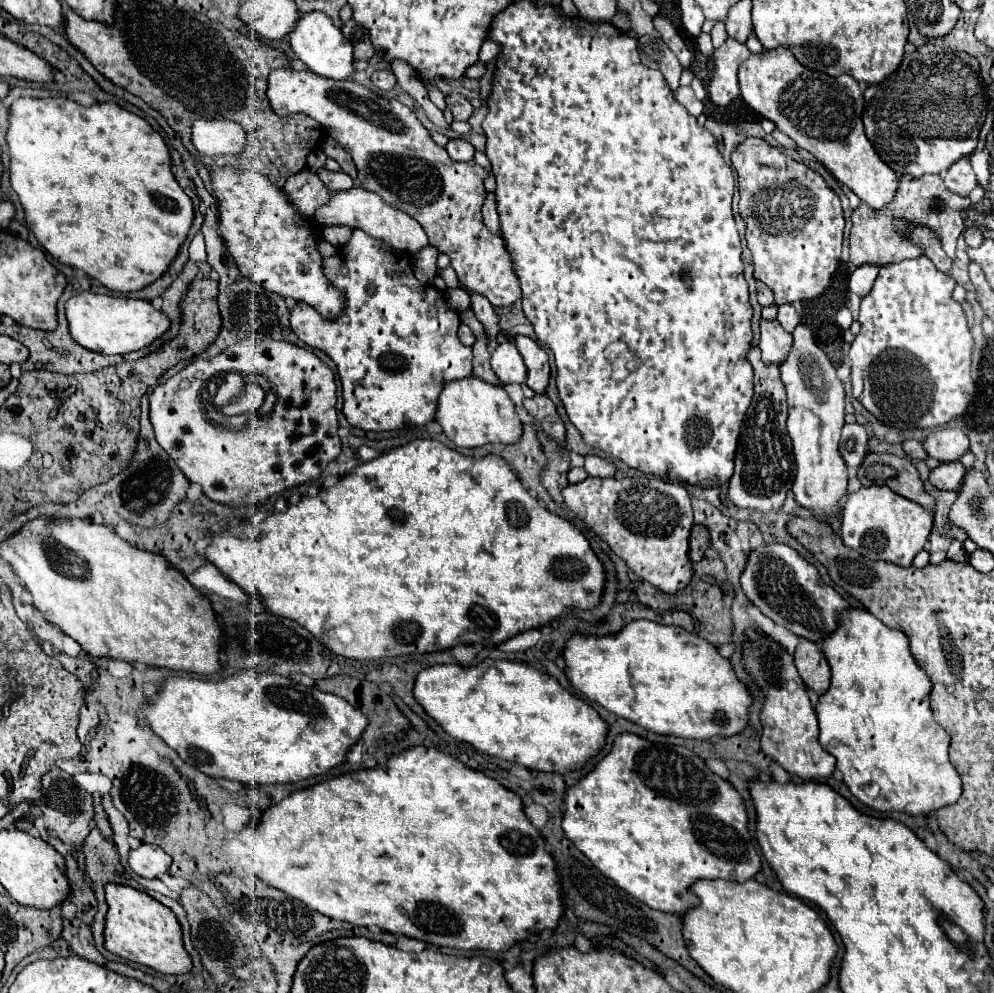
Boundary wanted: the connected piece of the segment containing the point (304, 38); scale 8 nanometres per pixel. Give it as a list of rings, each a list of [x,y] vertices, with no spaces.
[[[323,12],[303,14],[295,30],[289,34],[289,44],[293,52],[299,56],[299,60],[305,62],[307,68],[319,76],[325,76],[331,80],[351,80],[355,74],[355,66],[353,66],[355,58],[353,58],[351,42],[345,40],[341,30]]]

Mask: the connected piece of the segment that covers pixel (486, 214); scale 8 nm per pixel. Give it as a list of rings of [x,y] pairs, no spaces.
[[[491,188],[487,190],[485,202],[483,202],[483,222],[493,234],[499,234],[499,220],[497,220],[497,210],[495,210],[495,194],[491,194]]]

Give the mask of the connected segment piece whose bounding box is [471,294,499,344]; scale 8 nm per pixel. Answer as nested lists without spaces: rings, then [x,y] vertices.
[[[471,294],[471,308],[475,316],[479,318],[479,322],[483,324],[483,330],[487,330],[487,344],[491,344],[495,336],[499,334],[499,316],[495,308],[489,304],[487,298],[477,296],[477,294]]]

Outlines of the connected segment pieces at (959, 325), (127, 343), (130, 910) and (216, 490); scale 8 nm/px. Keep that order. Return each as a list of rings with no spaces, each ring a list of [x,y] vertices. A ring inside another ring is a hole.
[[[927,256],[901,260],[879,270],[873,290],[861,300],[861,332],[851,344],[851,382],[853,396],[881,422],[893,428],[935,428],[961,416],[973,400],[975,382],[971,380],[973,338],[959,302],[951,298],[955,280],[939,272]]]
[[[81,292],[67,300],[65,310],[69,332],[75,342],[99,354],[127,354],[141,350],[163,336],[171,326],[171,320],[161,310],[155,310],[149,300],[137,298],[113,298],[93,292]]]
[[[107,884],[105,896],[109,904],[105,924],[105,948],[109,952],[129,962],[145,964],[161,974],[185,974],[193,968],[191,956],[183,946],[181,926],[167,906],[141,890],[121,884]]]
[[[245,338],[229,346],[215,358],[189,364],[165,384],[157,386],[149,396],[151,424],[155,428],[155,438],[161,448],[175,460],[175,464],[183,470],[189,482],[195,482],[203,488],[207,498],[237,508],[261,506],[273,494],[317,480],[323,468],[341,454],[341,440],[337,436],[339,422],[335,412],[335,390],[337,386],[331,368],[323,364],[311,350],[293,346],[289,342]],[[227,372],[239,372],[245,382],[245,390],[241,394],[243,398],[237,404],[245,402],[247,388],[251,382],[255,382],[265,390],[263,406],[241,408],[235,404],[231,406],[235,410],[231,410],[229,416],[225,414],[225,410],[215,406],[213,396]]]

